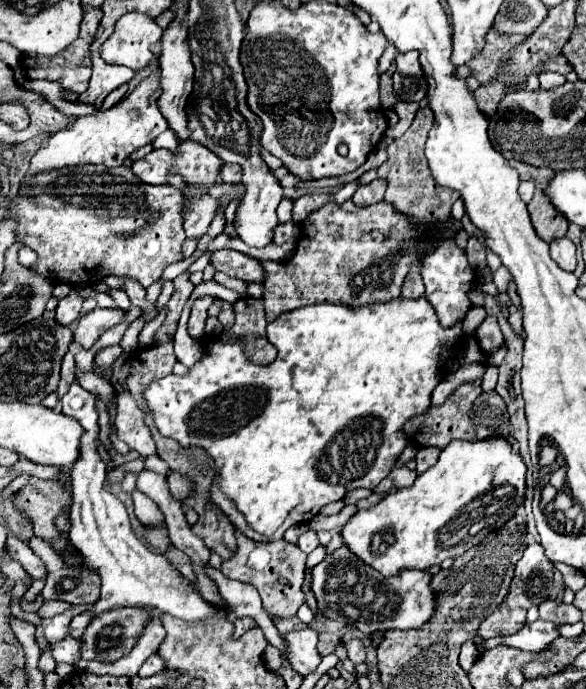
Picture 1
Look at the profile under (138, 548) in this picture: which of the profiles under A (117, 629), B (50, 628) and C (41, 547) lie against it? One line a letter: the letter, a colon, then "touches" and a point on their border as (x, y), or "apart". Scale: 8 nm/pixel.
A: touches (118, 607)
B: touches (75, 616)
C: touches (100, 583)

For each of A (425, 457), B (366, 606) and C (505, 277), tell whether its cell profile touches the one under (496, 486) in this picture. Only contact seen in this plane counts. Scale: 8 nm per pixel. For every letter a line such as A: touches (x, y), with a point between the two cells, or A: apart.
A: touches (433, 464)
B: touches (376, 569)
C: apart

